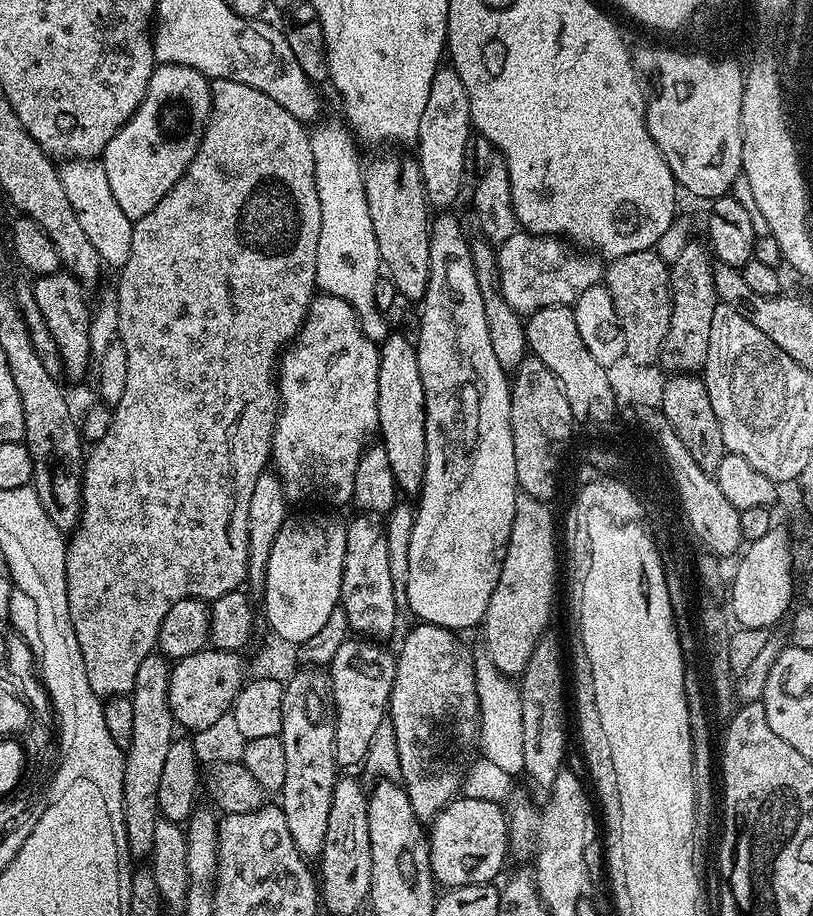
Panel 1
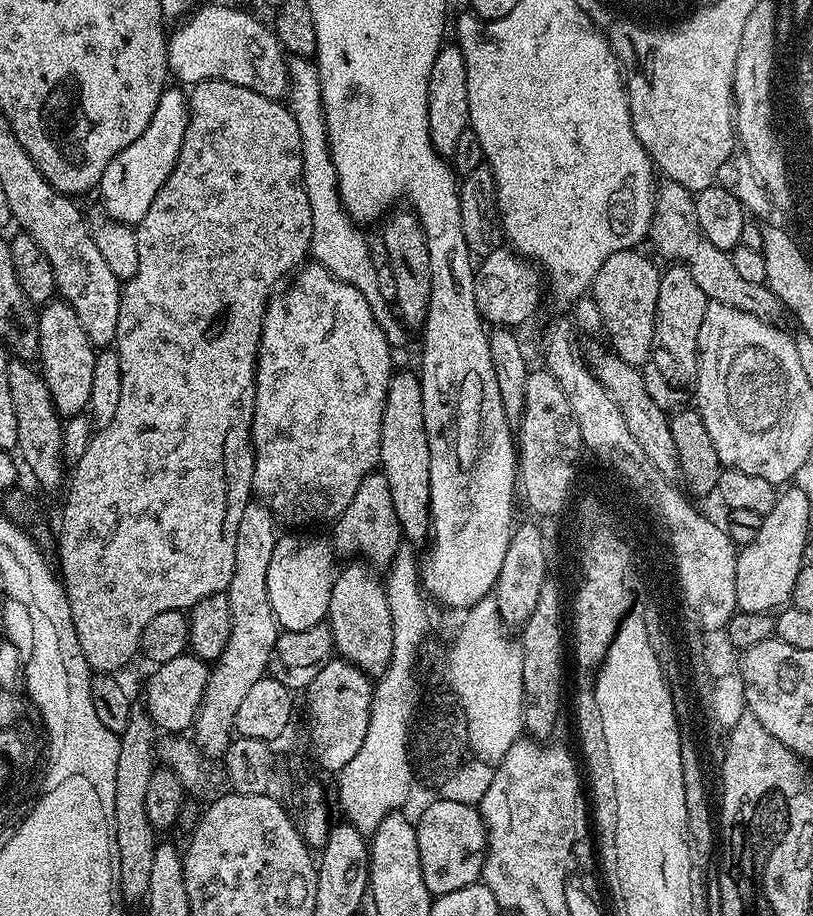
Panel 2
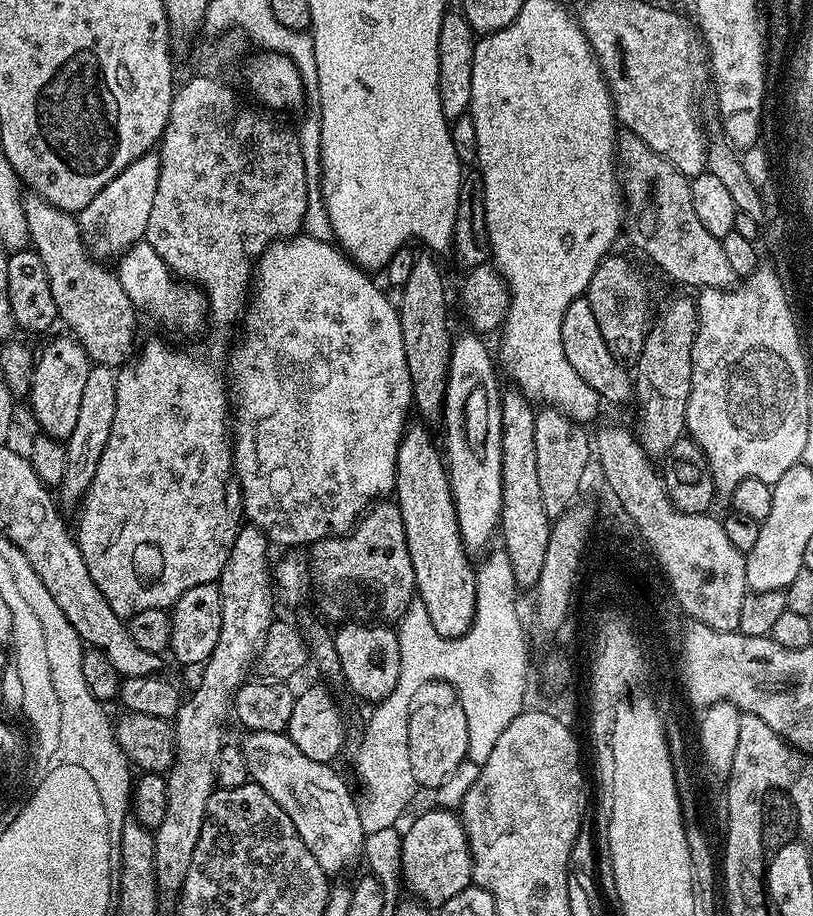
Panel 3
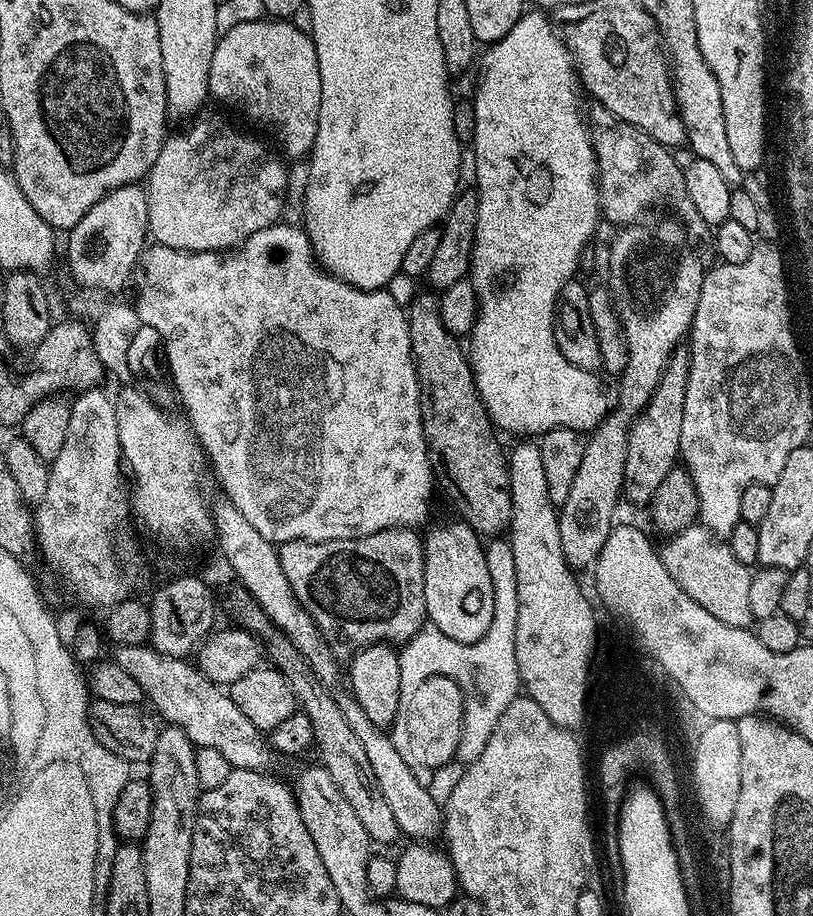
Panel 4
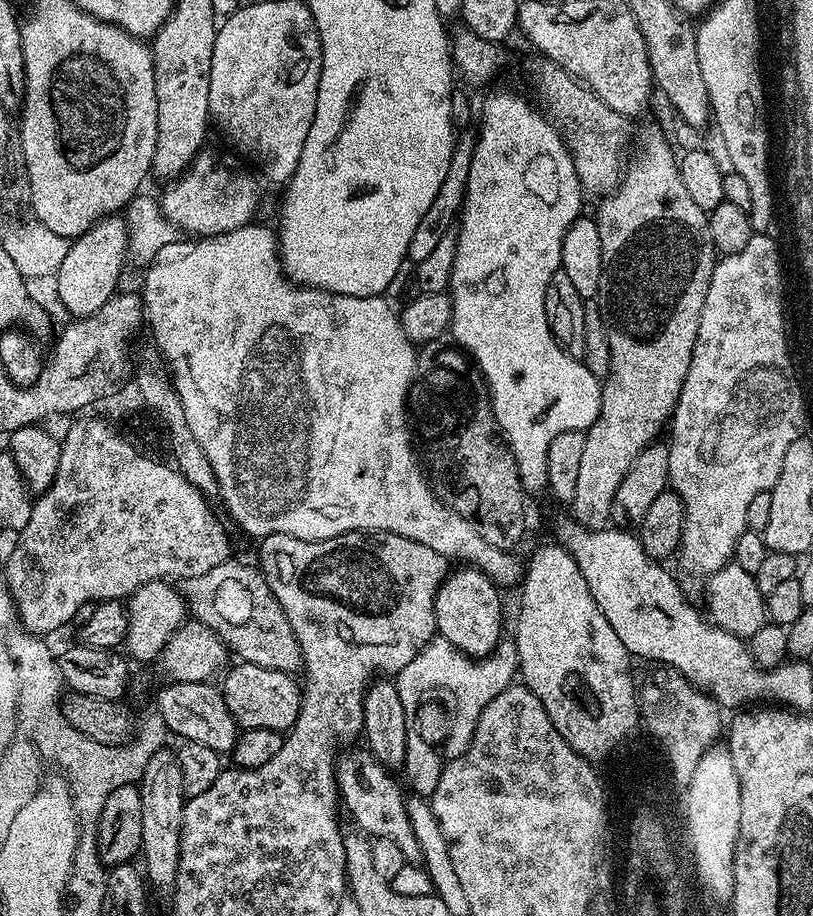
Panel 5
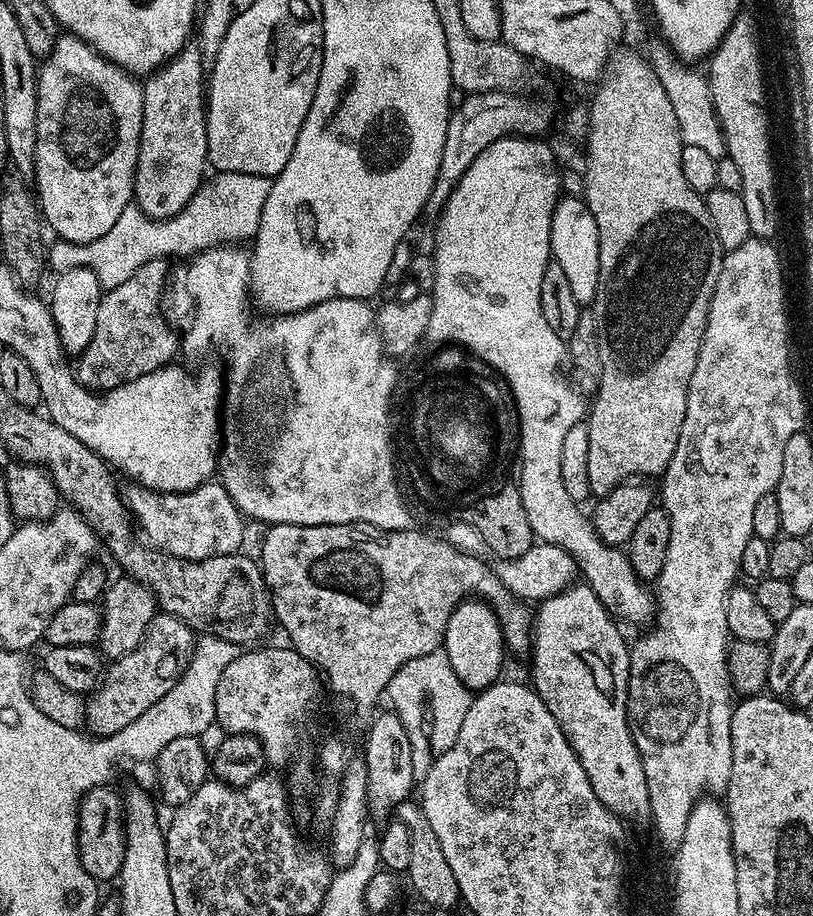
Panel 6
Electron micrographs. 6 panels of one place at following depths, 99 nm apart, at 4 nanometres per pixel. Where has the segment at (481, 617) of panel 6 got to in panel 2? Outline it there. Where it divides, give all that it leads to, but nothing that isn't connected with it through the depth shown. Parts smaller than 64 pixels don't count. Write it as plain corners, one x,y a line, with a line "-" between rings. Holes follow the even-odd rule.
397,371
388,384
380,435
379,467
383,471
386,482
390,482
390,498
394,498
394,514
398,514
403,539
409,545
417,546
416,544
422,543
423,540
425,543
429,539
432,530
432,502
430,500
430,442
426,438
426,414
422,406
422,386
419,375
415,371
412,372

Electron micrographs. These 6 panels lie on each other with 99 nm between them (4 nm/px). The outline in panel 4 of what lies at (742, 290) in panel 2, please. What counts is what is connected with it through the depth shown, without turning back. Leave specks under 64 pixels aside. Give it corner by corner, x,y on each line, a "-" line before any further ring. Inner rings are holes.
593,103
592,109
587,109
586,123
592,134
592,145
596,151
596,184
600,188
600,210
605,221
616,224
615,226
627,226
637,223
638,218
644,212
643,204
669,204
676,213
682,217
687,231
693,237
700,236
706,232
706,225
702,218
698,218
698,210
686,194
686,182
684,181
684,170
681,161
676,161
671,151
659,144
650,134
638,130
638,126
630,126
630,122
622,122
610,110
606,110
601,104

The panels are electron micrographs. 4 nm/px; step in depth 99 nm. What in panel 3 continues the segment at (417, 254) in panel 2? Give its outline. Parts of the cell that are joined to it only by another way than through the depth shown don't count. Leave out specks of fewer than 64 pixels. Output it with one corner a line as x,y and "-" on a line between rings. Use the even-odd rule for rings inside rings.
417,255
414,266
411,267
410,278
398,292
402,342
412,383
412,403
415,411
420,411
419,419
424,422
441,419
444,410
444,382
448,379
448,363
454,339
454,332
448,329
448,292
444,289
444,276
436,265
437,257
427,255

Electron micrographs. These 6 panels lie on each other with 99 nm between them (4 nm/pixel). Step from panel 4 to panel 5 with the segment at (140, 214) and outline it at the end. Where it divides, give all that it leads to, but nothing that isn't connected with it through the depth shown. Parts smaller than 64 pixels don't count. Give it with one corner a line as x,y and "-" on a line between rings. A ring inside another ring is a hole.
119,215
105,216
104,219
75,237
68,245
68,253
62,266
58,266
54,283
60,304
69,312
69,317
92,316
109,298
117,295
116,283
120,271
126,265
128,251
128,225

